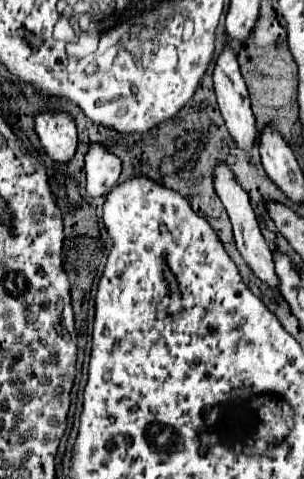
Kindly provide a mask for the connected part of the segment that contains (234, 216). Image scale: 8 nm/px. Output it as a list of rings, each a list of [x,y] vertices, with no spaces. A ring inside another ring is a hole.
[[[216,164],[214,166],[214,192],[218,194],[218,198],[222,200],[228,216],[230,216],[230,222],[232,222],[232,228],[234,228],[234,238],[236,238],[236,246],[238,246],[238,252],[242,254],[242,258],[246,260],[246,264],[252,268],[252,272],[264,280],[266,284],[270,284],[272,288],[278,288],[278,276],[274,274],[274,262],[272,262],[272,252],[258,228],[258,222],[256,222],[256,216],[254,216],[254,210],[250,206],[250,198],[246,194],[246,190],[238,184],[232,168],[228,164]]]

